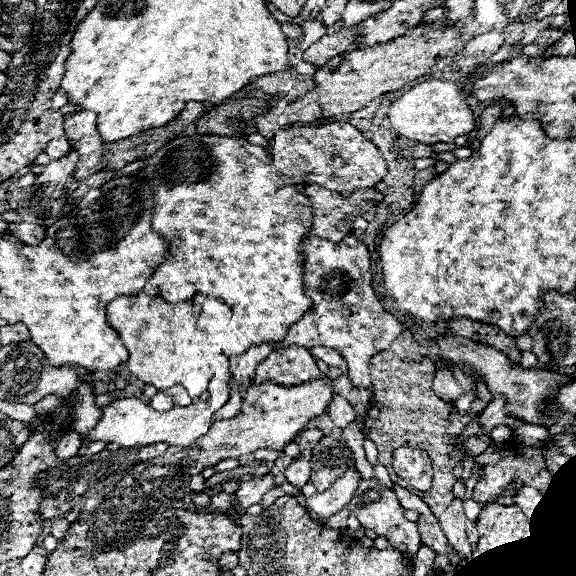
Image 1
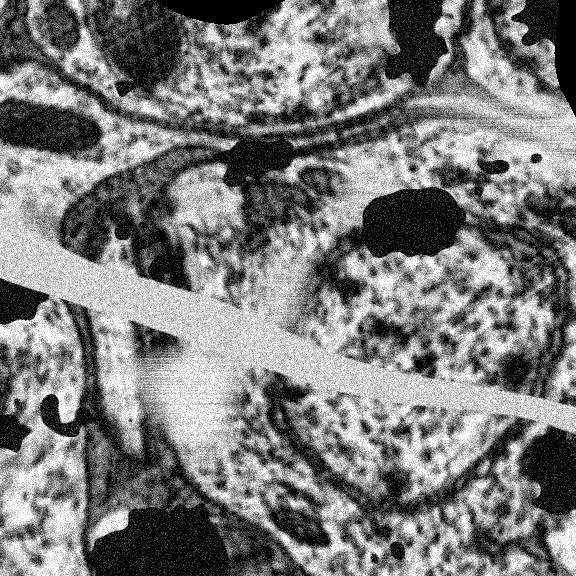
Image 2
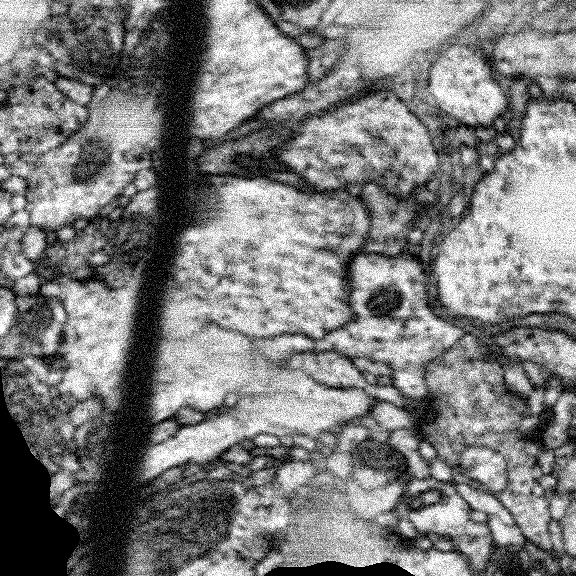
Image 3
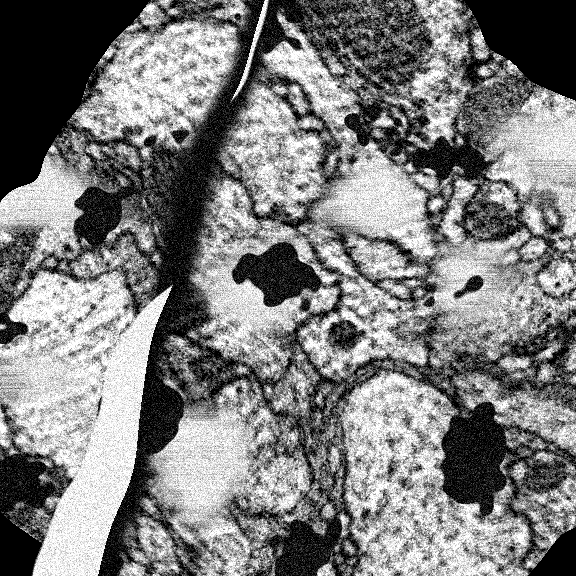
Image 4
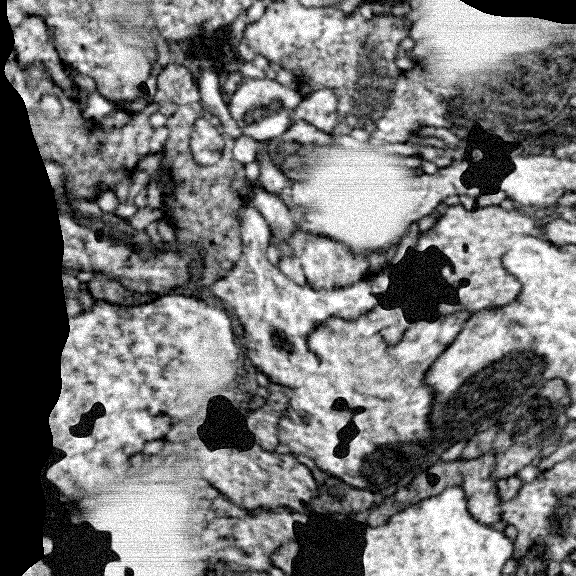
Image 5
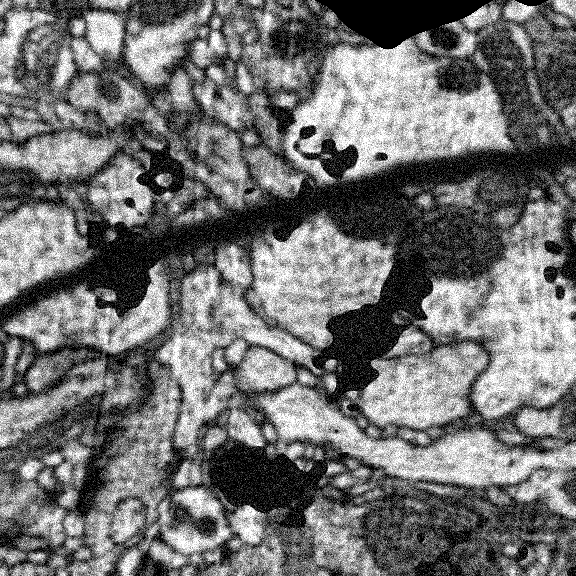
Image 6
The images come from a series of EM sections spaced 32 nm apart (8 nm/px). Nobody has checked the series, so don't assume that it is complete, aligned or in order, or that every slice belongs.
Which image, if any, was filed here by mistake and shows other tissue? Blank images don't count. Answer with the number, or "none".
2

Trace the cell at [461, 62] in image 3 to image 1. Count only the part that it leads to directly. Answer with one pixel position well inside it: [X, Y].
[430, 115]

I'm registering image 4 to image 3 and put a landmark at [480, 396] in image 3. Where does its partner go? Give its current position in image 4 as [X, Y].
[500, 331]

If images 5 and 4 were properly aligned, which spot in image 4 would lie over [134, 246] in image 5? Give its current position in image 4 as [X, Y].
[527, 392]

